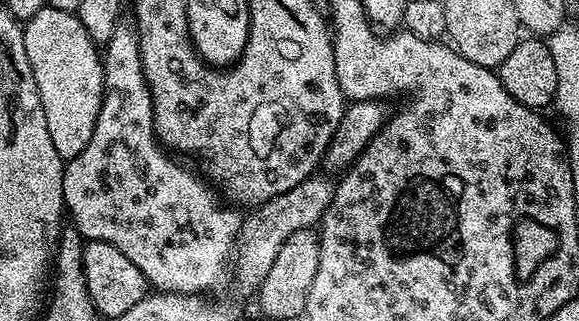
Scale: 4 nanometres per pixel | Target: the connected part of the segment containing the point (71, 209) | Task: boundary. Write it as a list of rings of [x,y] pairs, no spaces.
[[[119,21],[115,24],[112,37],[101,52],[104,97],[100,117],[96,117],[96,129],[92,129],[92,138],[88,145],[84,145],[84,153],[65,164],[62,201],[69,222],[83,240],[95,239],[116,245],[116,249],[144,273],[147,284],[155,292],[170,291],[173,295],[210,293],[206,291],[224,286],[226,278],[231,278],[232,256],[243,216],[237,215],[233,206],[222,207],[223,196],[197,170],[181,167],[177,163],[179,160],[158,142],[158,134],[154,132],[152,97],[140,61],[138,32],[127,23]]]

